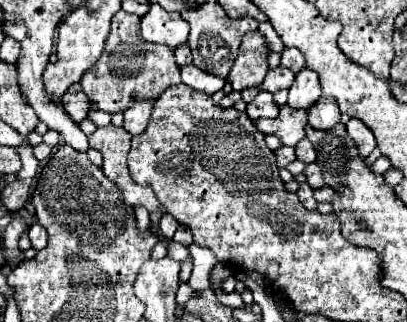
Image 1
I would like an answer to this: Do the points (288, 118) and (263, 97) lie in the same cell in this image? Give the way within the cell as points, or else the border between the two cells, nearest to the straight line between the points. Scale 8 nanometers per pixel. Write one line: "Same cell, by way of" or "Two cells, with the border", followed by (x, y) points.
Two cells, with the border (256, 122), (256, 120), (259, 120), (260, 118), (274, 119), (275, 117), (278, 117), (280, 113), (280, 108)

